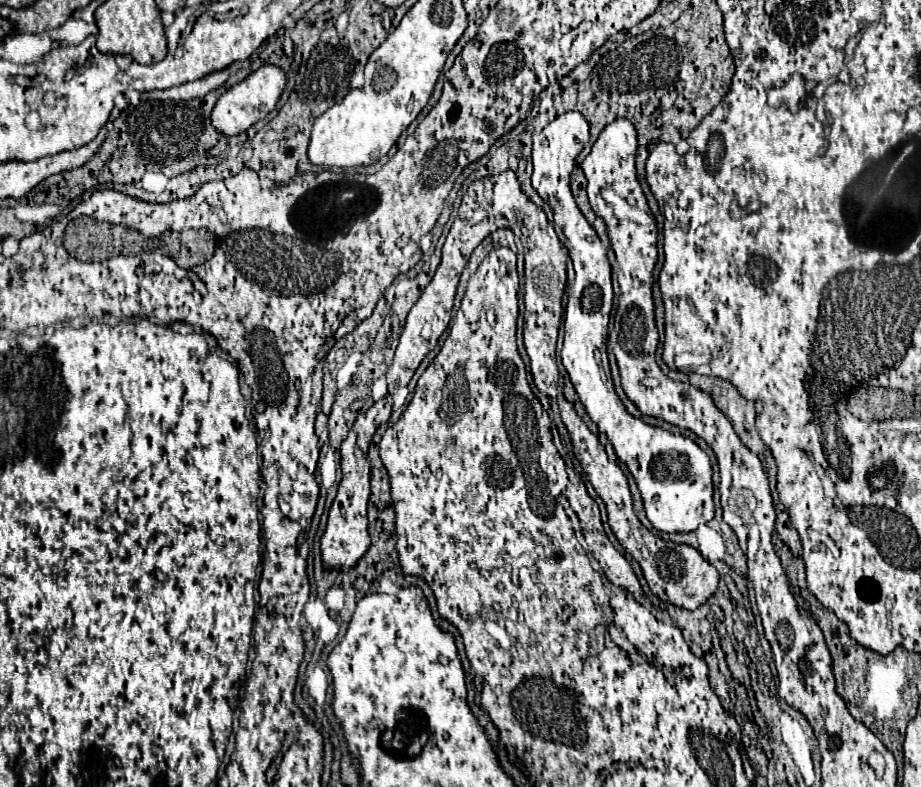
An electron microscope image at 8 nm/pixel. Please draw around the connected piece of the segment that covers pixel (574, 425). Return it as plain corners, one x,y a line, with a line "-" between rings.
570,402
560,404
560,416
572,436
576,458
580,460
596,494
606,504
608,524
612,528
614,536
622,544
624,552
630,554
642,566
642,572
644,572
644,578
646,578
650,590
664,602
670,602
674,606
686,608
686,610
696,610
700,604
704,604
716,592
718,582
720,582
718,570
712,564
708,564
696,548
686,546
686,544
674,544
674,542
668,544
668,542
660,540
658,536
654,536
648,528
644,528
632,510
632,496
630,496
628,480
626,480
624,472
620,470
620,466
608,458
598,436
588,430
588,426
582,422
582,418
576,414
576,410

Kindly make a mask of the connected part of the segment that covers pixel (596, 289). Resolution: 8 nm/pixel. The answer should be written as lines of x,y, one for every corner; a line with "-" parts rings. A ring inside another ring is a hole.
566,112
556,116
556,120
536,134
532,146
532,186
540,198
552,206
554,222
566,236
566,248
576,270
576,280
568,292
568,306
564,314
566,336
560,352
562,364
570,374
586,414
598,424
598,428
606,430
616,456
634,476
652,526
660,532
692,532
700,524
714,518
712,466
706,452
702,452
698,444
686,436
670,434
658,426
650,426
640,418
634,418
624,408
612,386
606,347
612,310
611,266
606,258
606,248
602,246
596,230
582,216
570,192
570,172
588,138
588,122
584,116
580,112
-
596,354
601,354
601,364

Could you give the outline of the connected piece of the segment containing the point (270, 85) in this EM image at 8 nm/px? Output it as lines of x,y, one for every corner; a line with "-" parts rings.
264,64
256,72
252,72
246,80
240,84
228,88
216,102
212,110
212,124
224,134
224,136
236,136
240,132
246,132
250,126
254,126
258,120
264,120
278,104
282,92
286,88
286,74
282,68

